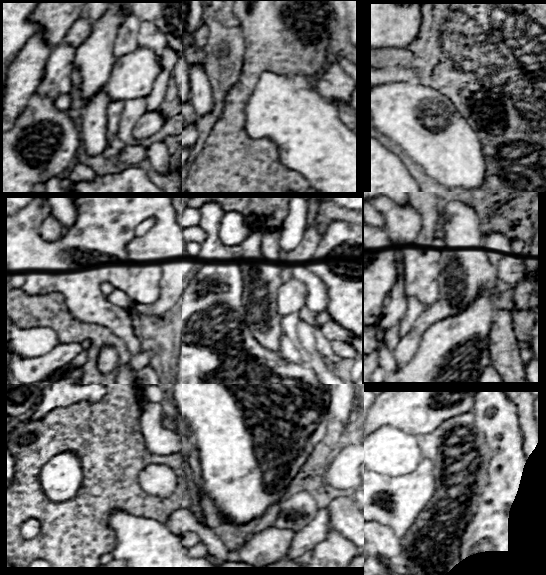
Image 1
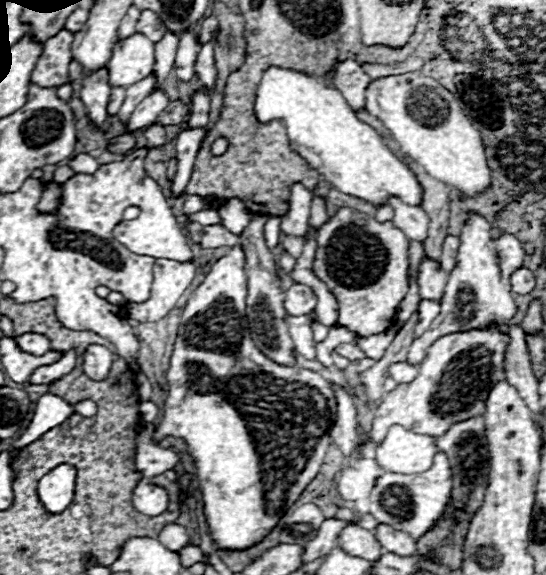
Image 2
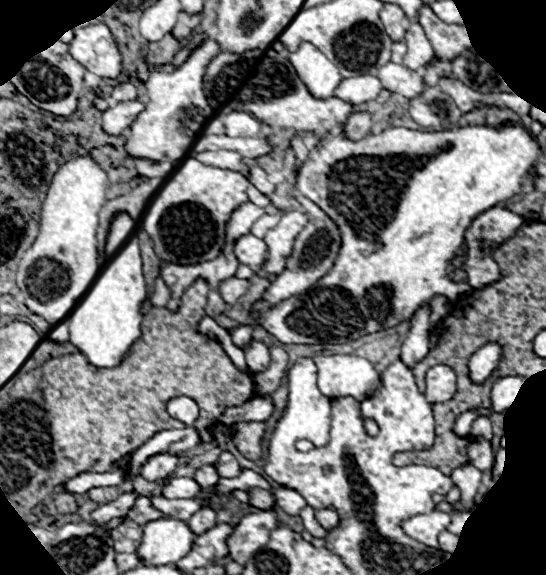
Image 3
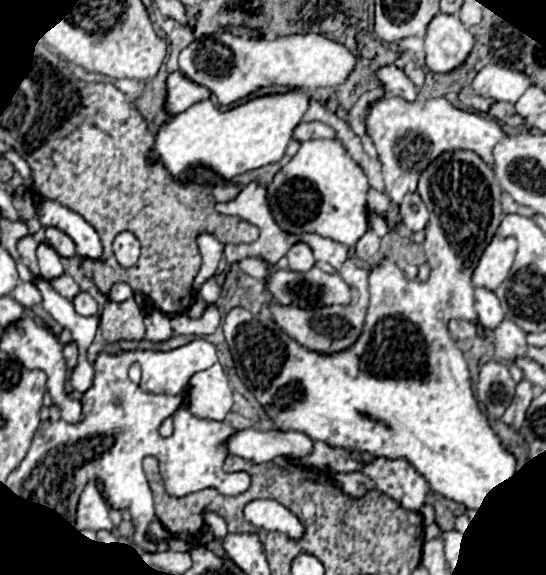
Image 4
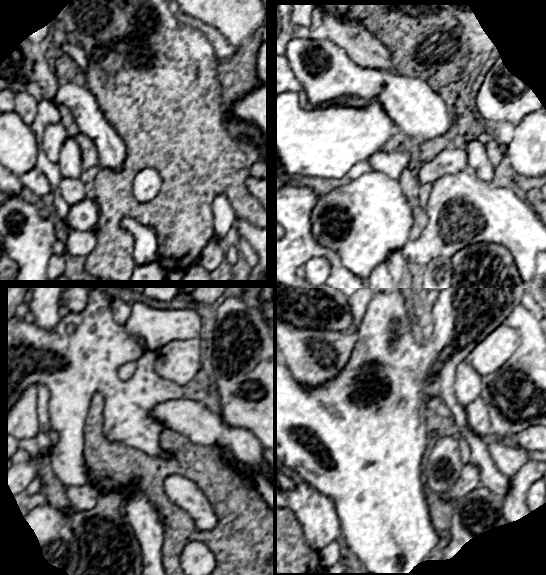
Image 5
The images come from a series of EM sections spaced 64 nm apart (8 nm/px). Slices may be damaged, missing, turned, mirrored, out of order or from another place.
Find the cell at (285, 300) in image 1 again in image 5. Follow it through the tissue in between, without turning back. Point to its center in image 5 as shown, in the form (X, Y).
(318, 270)

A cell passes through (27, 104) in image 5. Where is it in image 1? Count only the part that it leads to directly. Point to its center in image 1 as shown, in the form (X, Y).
(150, 37)

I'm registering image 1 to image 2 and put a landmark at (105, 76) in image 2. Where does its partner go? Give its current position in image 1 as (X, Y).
(108, 87)

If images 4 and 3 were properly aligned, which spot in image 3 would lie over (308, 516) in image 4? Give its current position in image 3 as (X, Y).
(498, 325)

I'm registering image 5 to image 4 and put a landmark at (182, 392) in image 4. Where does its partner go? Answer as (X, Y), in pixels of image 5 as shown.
(155, 346)

